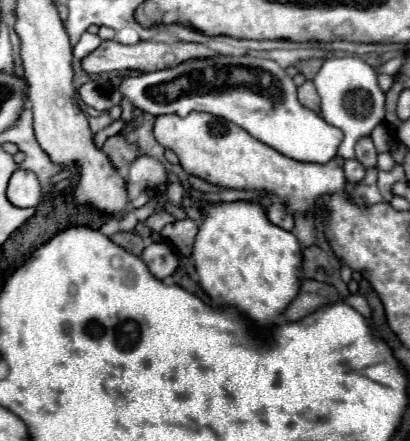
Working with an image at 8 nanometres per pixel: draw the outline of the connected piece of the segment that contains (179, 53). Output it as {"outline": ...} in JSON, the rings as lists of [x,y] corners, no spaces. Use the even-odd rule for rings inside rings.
{"outline":[[[108,40],[102,42],[92,54],[88,54],[82,60],[82,68],[88,74],[102,74],[102,72],[112,72],[112,70],[142,70],[142,72],[150,72],[150,70],[164,70],[164,68],[174,68],[176,64],[182,64],[184,60],[192,60],[192,58],[212,58],[218,56],[218,52],[214,52],[212,48],[204,46],[204,44],[188,44],[188,42],[176,42],[176,44],[164,44],[164,42],[138,42],[134,46],[126,46],[120,44],[116,40]]]}

